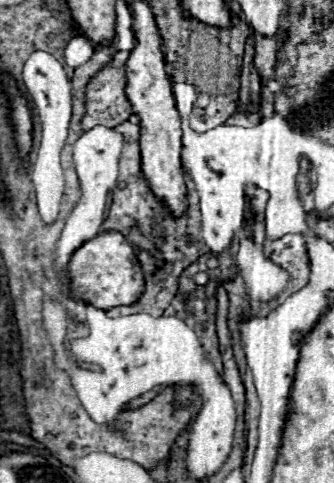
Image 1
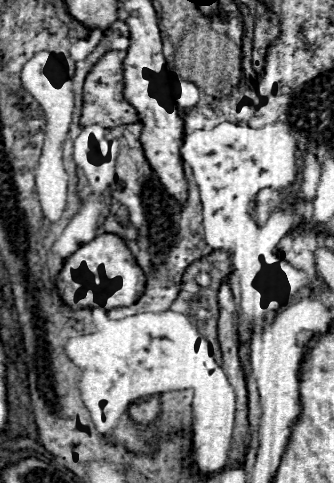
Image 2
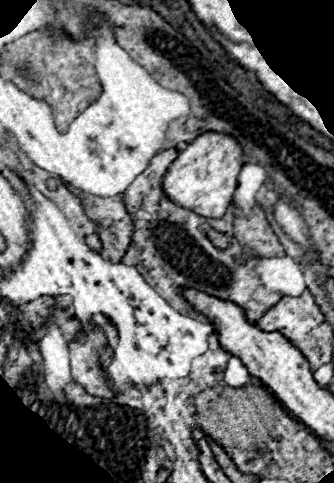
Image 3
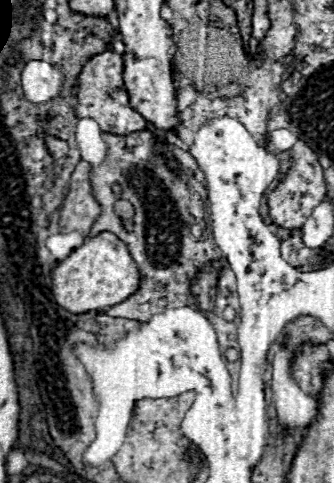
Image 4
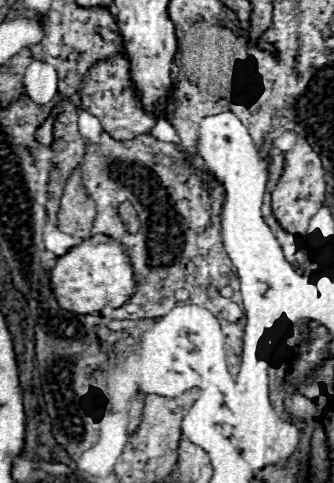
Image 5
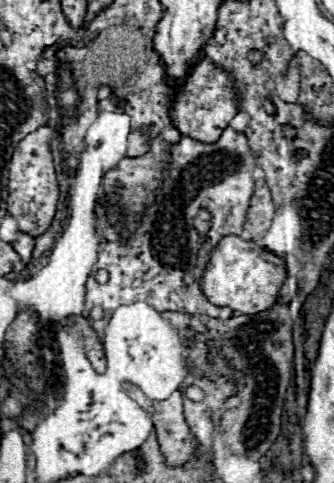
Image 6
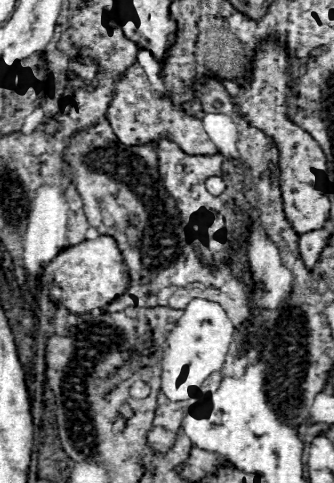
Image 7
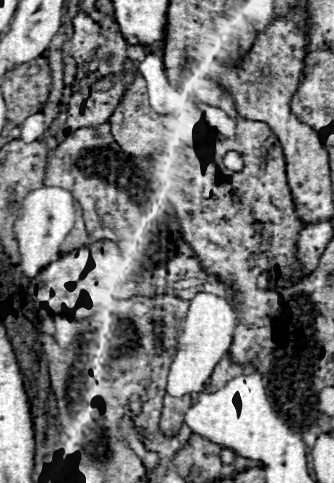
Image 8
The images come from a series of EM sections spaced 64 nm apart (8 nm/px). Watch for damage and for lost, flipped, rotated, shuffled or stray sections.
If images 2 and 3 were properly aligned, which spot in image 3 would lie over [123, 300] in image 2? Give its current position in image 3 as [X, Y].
[169, 168]

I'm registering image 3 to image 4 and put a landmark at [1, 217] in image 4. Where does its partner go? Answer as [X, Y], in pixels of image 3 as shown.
[317, 166]

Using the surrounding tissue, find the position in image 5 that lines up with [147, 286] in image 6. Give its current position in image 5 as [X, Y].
[186, 286]

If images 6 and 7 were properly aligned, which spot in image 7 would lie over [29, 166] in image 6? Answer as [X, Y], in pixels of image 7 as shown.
[304, 166]

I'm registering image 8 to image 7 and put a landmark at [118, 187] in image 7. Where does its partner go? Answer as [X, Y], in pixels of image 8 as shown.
[116, 193]

